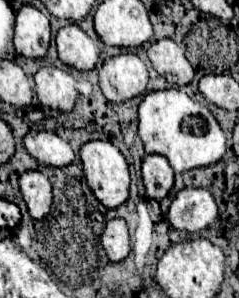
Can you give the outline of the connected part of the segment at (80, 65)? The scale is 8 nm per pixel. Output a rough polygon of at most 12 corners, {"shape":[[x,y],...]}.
{"shape":[[75,24],[57,34],[59,60],[93,70],[99,46]]}

